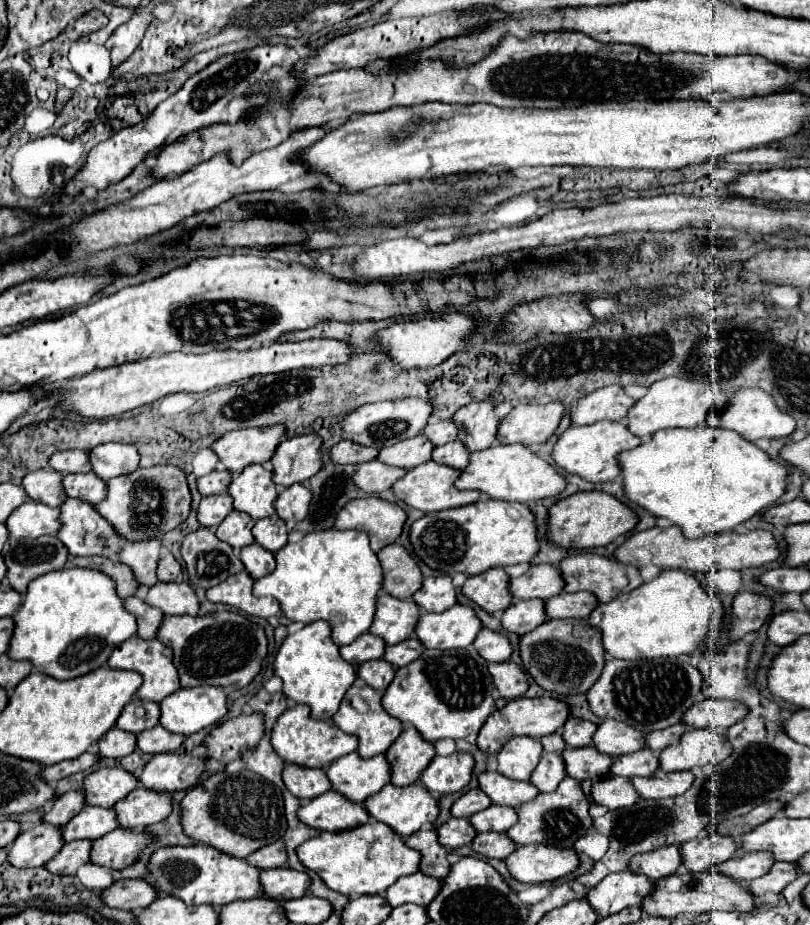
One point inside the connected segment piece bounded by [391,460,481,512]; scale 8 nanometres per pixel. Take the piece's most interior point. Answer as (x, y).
(429, 488)

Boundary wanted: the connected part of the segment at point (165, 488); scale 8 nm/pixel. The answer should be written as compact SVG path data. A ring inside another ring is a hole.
M159 464L151 468L137 468L131 474L125 476L115 476L107 480L107 496L95 504L93 508L109 522L113 524L115 532L123 536L123 540L129 542L141 542L141 540L151 540L159 538L165 532L177 528L185 518L189 516L189 504L191 504L191 494L187 488L185 472L177 466L169 464ZM137 484L151 488L151 494L141 496L137 494ZM137 500L139 510L133 508L133 502Z

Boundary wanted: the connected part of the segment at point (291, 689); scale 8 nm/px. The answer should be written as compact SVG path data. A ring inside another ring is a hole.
M311 622L299 632L287 636L273 660L273 674L283 680L283 694L287 700L311 708L311 718L329 720L339 710L339 704L355 682L355 668L339 656L339 646L331 640L327 622Z

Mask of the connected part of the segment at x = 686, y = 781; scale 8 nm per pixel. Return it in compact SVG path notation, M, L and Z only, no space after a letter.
M655 772L649 778L631 778L635 792L641 798L671 798L687 792L693 784L691 772Z

